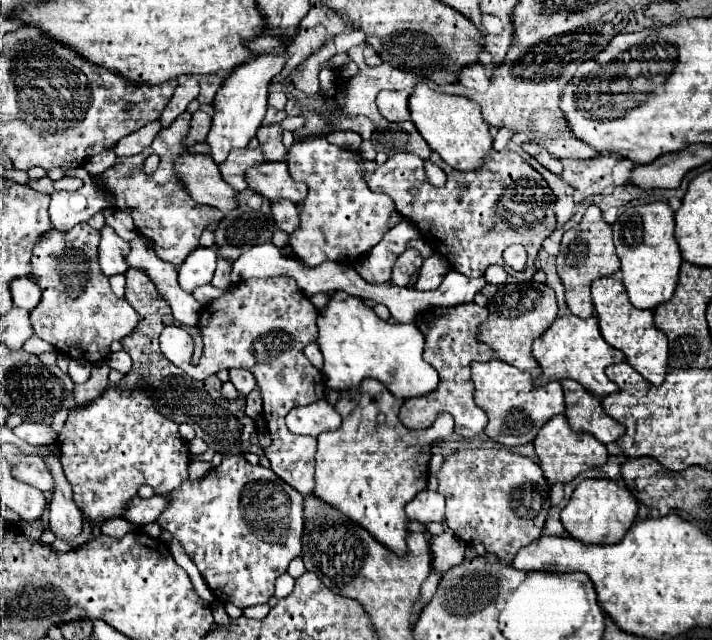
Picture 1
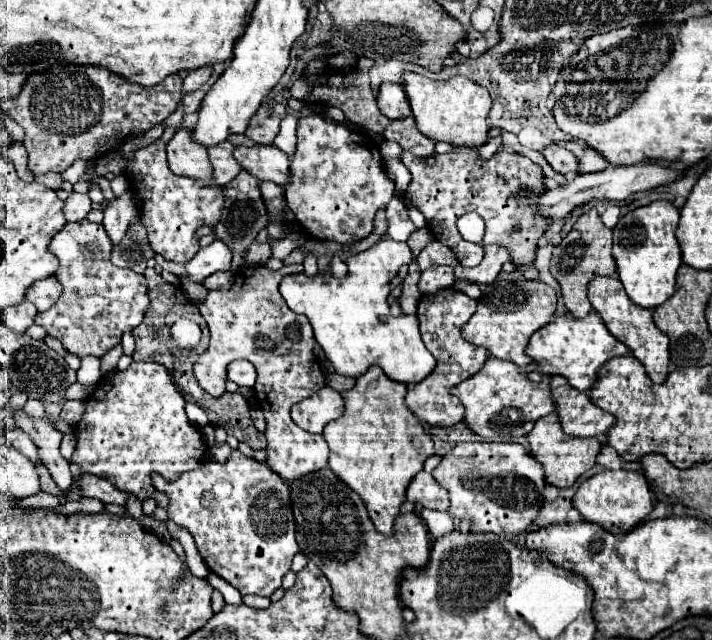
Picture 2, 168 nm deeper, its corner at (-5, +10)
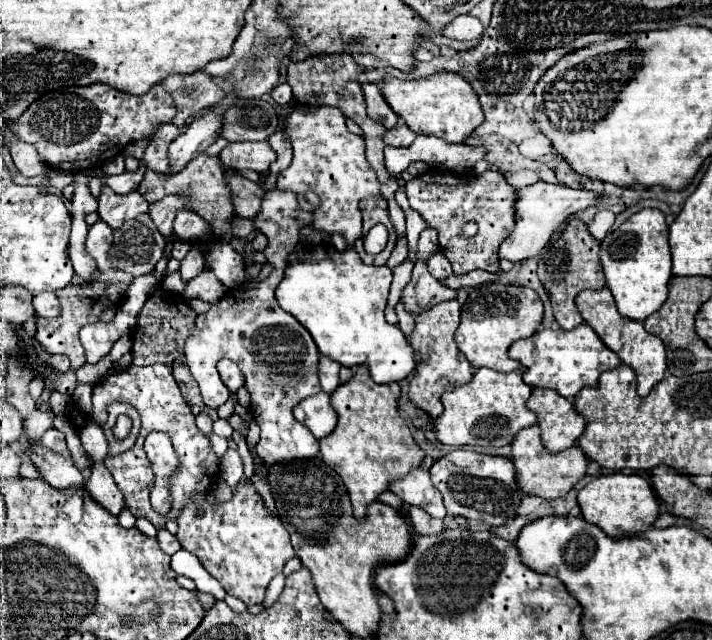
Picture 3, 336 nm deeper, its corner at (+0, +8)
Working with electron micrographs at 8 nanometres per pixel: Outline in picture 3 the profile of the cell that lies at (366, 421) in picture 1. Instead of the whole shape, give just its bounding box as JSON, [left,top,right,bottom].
[319,365,425,521]

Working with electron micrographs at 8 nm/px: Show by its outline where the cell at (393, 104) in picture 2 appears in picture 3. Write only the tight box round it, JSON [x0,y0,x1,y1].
[361,83,399,129]

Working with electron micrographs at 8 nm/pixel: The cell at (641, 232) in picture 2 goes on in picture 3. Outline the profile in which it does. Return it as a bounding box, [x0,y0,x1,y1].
[601,209,671,321]

